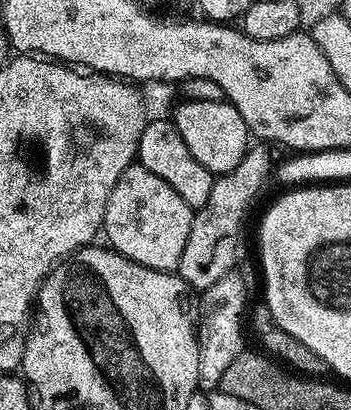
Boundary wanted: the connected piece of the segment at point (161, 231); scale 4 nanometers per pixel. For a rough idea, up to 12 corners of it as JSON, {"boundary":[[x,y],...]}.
{"boundary":[[132,165],[102,234],[137,265],[178,272],[195,211]]}

